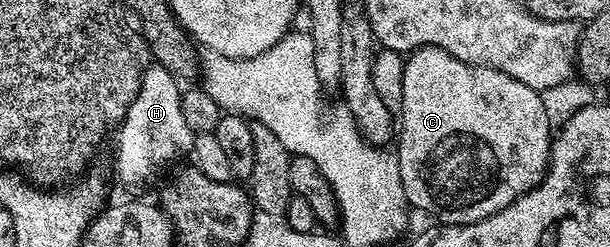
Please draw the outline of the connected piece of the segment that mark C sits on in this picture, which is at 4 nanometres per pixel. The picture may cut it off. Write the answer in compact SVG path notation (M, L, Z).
M423 48L415 50L405 59L402 68L402 100L400 103L400 109L402 109L402 131L398 134L398 150L396 149L396 157L398 159L398 167L400 168L400 180L402 181L402 191L406 194L406 201L411 207L414 206L418 210L423 210L430 218L435 218L435 223L444 226L467 226L473 222L479 222L484 220L488 216L492 216L496 212L500 212L504 208L508 208L508 204L512 204L520 196L524 196L533 190L534 187L539 186L542 183L543 178L546 176L546 165L550 163L550 144L552 141L552 123L549 113L546 108L546 104L543 95L539 91L533 90L526 84L522 84L519 80L514 80L512 76L505 75L504 72L494 71L491 67L484 66L469 66L467 62L461 62L456 60L448 52L443 50L436 50L433 48Z

